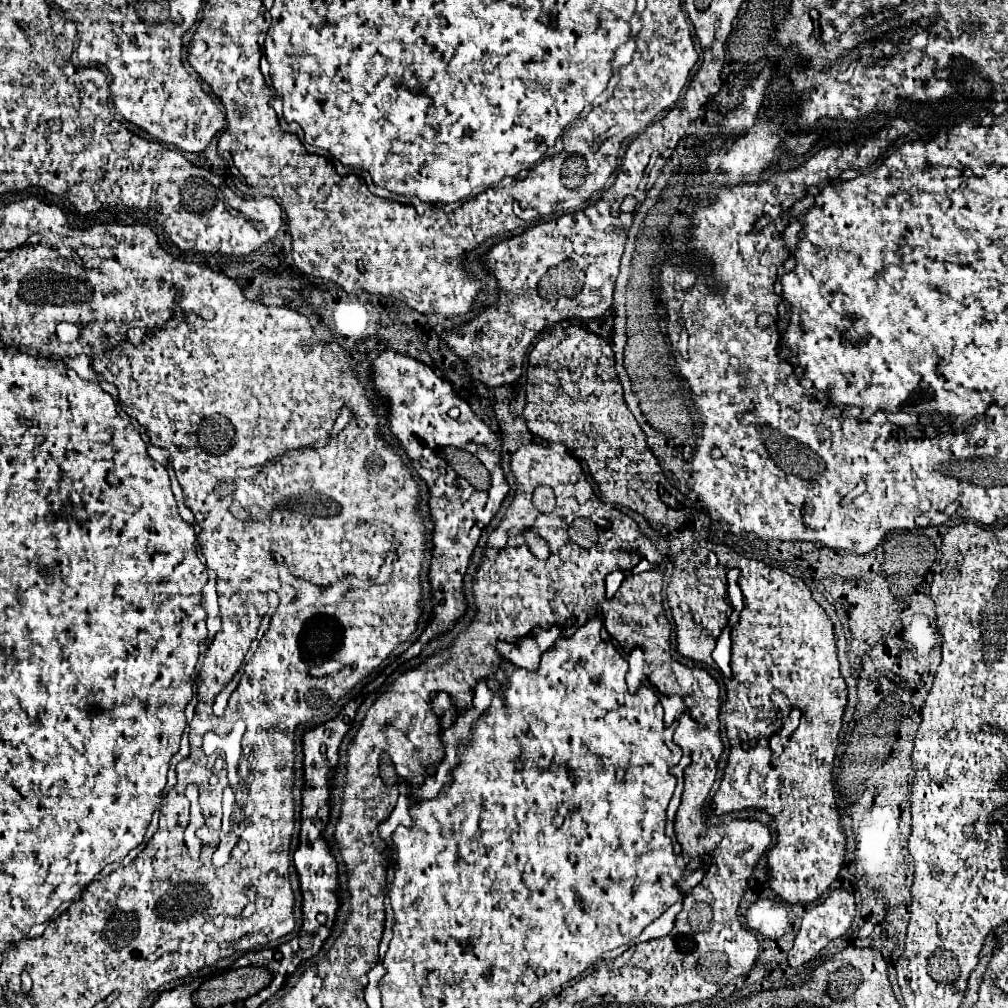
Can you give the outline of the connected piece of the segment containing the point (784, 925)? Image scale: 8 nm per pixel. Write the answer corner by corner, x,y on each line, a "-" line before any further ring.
758,899
746,911
746,925
748,929
772,941
778,941
788,929
788,911
784,903
770,901
770,899

